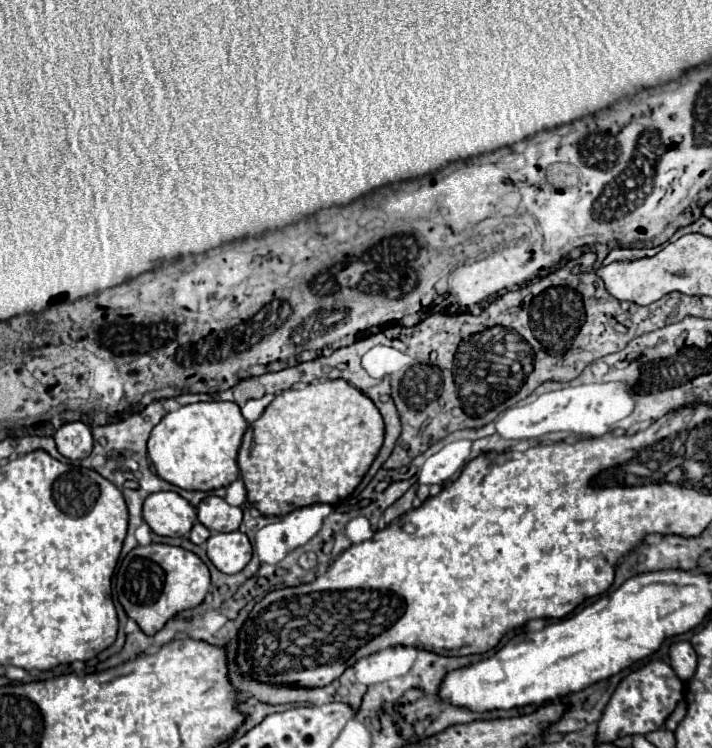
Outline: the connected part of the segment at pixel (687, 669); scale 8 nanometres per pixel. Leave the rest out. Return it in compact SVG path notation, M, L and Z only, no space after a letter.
M678 641L670 645L670 665L674 667L676 675L686 681L690 679L690 675L694 675L694 667L696 667L696 651L692 649L692 645L688 641Z

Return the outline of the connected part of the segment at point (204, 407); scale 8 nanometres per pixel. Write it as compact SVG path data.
M208 401L184 405L172 413L166 413L162 421L152 429L148 439L148 457L156 473L182 489L212 491L228 487L238 479L236 455L242 443L242 435L248 429L240 407L232 401Z

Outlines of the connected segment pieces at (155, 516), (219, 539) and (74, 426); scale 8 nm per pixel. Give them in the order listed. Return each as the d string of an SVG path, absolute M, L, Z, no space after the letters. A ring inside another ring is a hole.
M158 491L144 501L146 523L158 535L182 537L196 521L196 509L176 491Z
M242 531L214 533L206 541L208 559L222 573L238 573L252 557L252 545Z
M82 421L64 423L54 433L58 451L68 459L84 459L92 451L92 431Z

